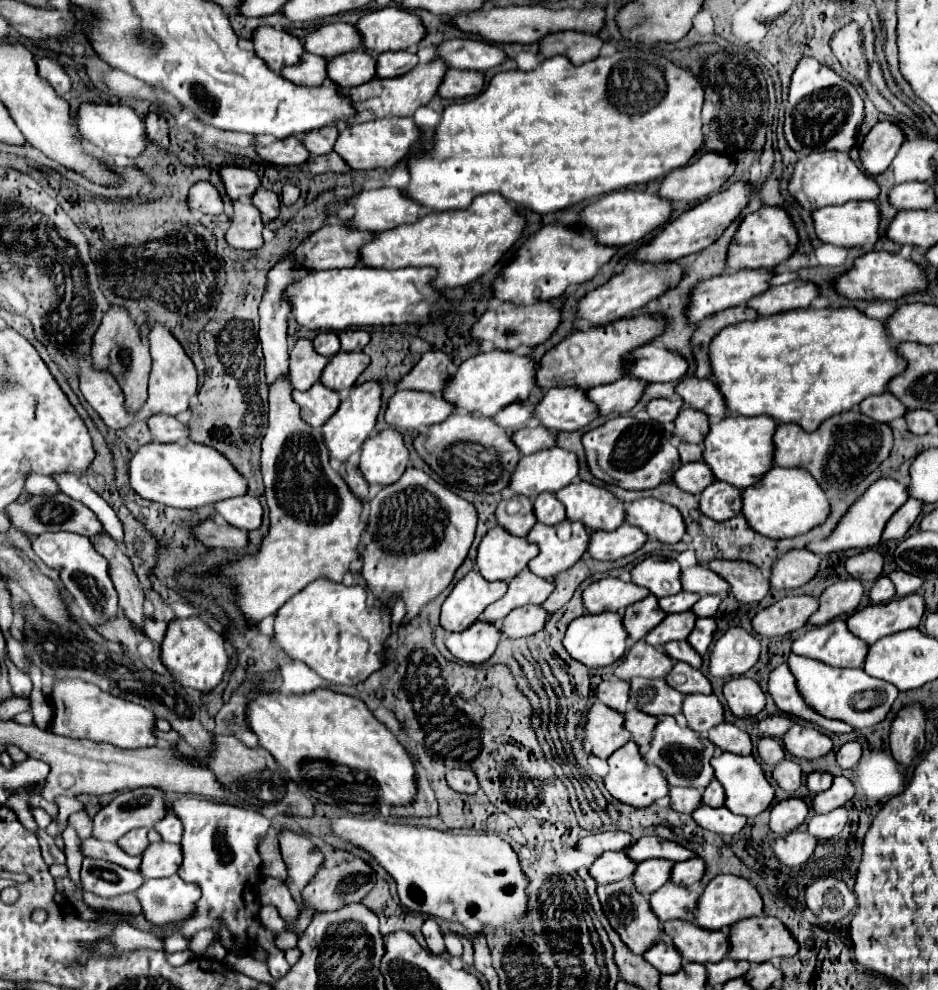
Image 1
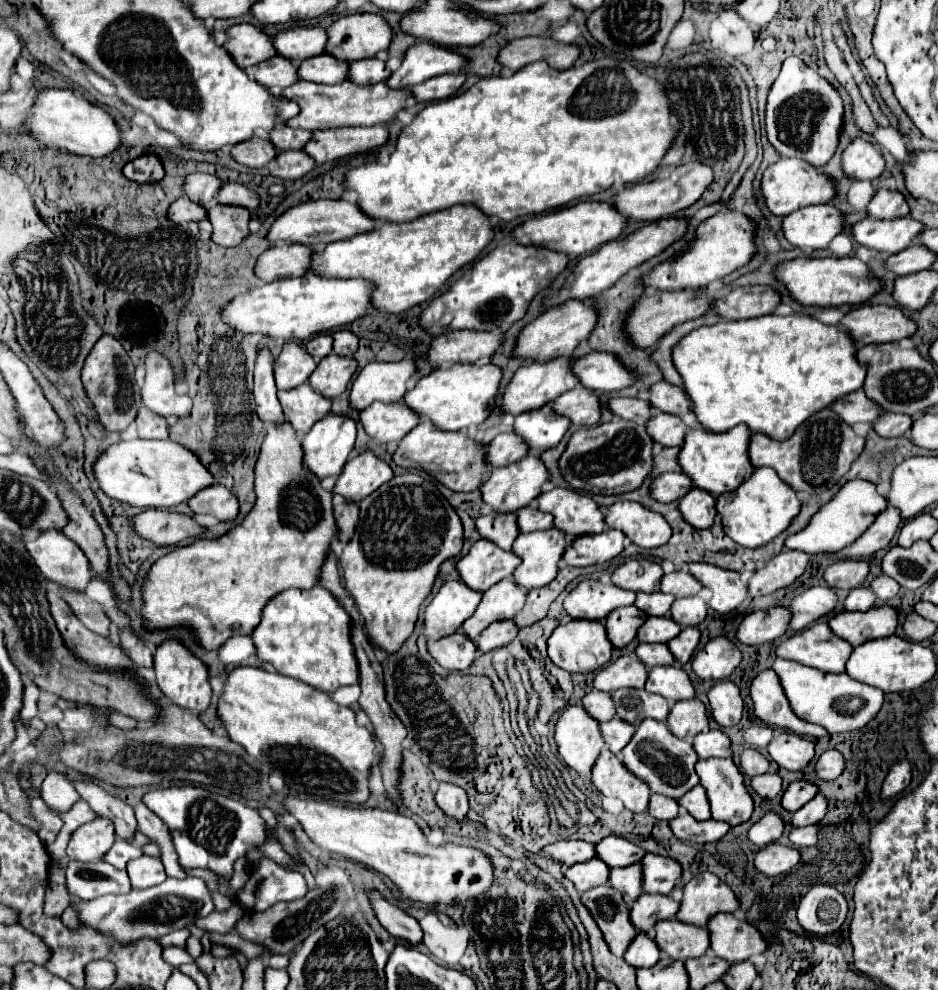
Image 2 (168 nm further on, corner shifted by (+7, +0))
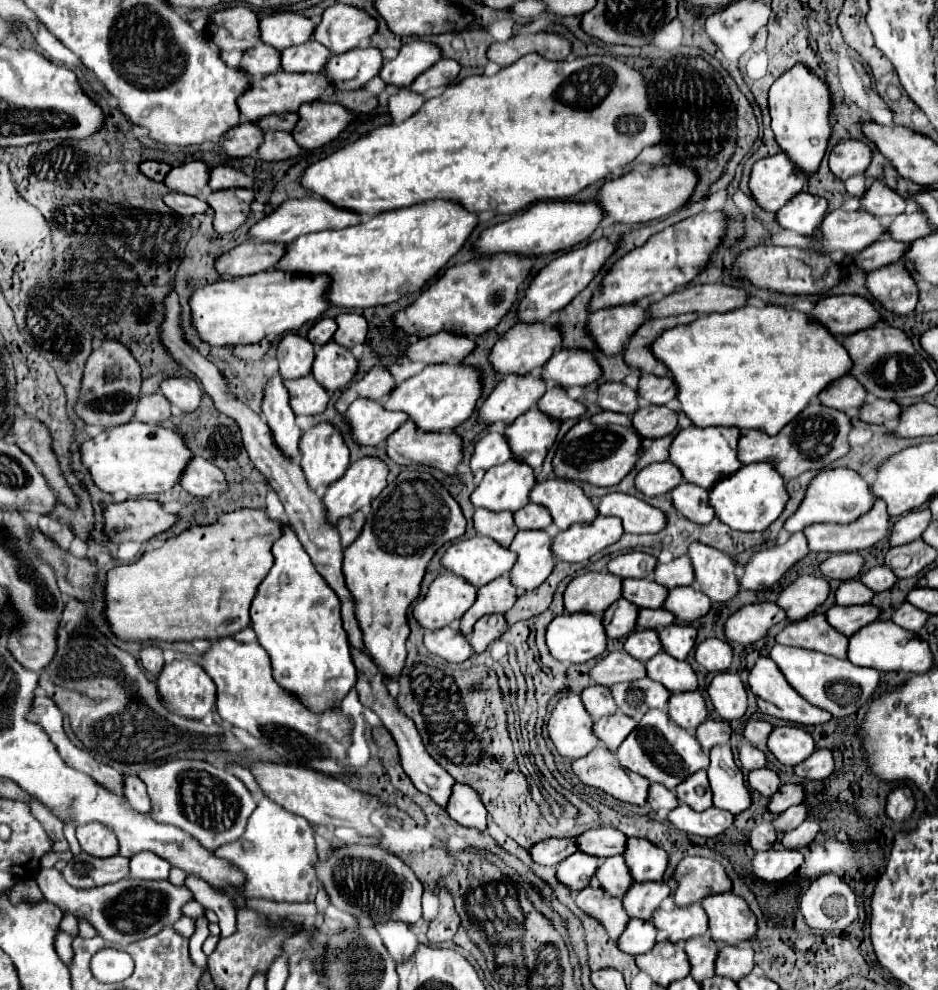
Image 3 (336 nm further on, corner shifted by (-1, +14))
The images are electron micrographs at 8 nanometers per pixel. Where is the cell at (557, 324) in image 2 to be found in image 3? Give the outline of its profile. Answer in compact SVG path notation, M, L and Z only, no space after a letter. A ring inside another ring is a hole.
M543 322L541 326L513 326L507 334L503 334L489 352L489 362L493 370L499 374L529 374L537 372L551 356L555 346L561 346L561 336L555 324Z

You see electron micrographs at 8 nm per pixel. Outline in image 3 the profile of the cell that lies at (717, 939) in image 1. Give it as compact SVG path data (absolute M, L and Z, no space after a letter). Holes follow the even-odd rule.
M701 904L673 908L669 912L659 908L653 914L653 926L665 930L669 940L673 944L679 944L707 932L707 914L701 910Z

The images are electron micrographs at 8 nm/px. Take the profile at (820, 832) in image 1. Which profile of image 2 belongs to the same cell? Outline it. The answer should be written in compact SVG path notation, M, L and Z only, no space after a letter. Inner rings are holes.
M809 824L809 826L801 826L801 828L793 828L789 834L789 840L795 848L815 846L817 834L819 834L819 824Z

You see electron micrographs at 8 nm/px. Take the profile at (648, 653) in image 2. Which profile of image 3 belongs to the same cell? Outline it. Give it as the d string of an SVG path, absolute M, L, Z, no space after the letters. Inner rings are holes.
M641 630L641 632L629 634L627 640L625 640L625 644L623 644L623 648L625 648L627 654L631 654L633 658L637 658L639 662L647 662L657 652L661 652L661 642L657 638L657 632L653 632L653 630Z

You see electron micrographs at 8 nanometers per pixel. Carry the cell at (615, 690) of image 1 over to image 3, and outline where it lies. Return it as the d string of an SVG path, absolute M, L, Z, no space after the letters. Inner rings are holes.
M597 684L587 686L581 692L581 700L583 700L583 706L591 714L593 720L599 720L603 716L617 712L617 704L613 702L611 690L607 686L597 686Z

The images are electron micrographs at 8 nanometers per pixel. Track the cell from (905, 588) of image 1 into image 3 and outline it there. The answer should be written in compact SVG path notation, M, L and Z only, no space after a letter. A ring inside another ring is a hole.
M875 566L871 568L869 572L865 572L861 578L859 578L869 590L873 592L883 592L887 588L891 588L895 584L895 574L887 568L887 566Z

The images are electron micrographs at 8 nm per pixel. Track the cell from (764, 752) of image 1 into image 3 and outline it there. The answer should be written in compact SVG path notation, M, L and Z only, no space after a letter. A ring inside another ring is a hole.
M743 744L739 748L739 762L743 764L745 770L757 770L765 766L765 754L761 750L757 750L755 746Z

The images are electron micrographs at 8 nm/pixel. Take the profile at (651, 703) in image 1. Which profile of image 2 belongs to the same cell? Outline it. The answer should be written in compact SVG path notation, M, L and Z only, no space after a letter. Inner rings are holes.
M619 688L613 692L617 716L637 726L645 718L667 720L669 702L659 694L649 694L643 688Z

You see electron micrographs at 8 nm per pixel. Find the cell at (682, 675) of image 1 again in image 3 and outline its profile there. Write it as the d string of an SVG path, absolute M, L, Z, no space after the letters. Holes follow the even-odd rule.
M659 652L649 662L645 662L647 676L661 682L671 694L697 690L697 676L687 662L677 662L669 654Z

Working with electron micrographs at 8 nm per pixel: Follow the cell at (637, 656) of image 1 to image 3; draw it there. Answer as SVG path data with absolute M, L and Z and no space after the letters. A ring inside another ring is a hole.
M613 652L601 658L591 670L589 670L591 682L601 686L613 686L619 682L633 682L639 678L645 678L645 664L633 660L633 656L625 652Z

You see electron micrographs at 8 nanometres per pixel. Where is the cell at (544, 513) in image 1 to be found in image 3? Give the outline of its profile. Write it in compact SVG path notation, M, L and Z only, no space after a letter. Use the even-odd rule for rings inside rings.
M529 502L525 508L515 512L513 520L519 530L545 530L551 526L549 512L545 508L539 508L533 502Z

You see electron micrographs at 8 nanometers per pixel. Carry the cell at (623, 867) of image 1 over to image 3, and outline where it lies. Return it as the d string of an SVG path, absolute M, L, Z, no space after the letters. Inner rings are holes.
M575 852L571 856L567 856L559 866L557 866L557 880L563 882L569 890L583 890L591 876L593 876L593 870L597 870L599 866L599 858L589 858L587 854L581 854L581 852Z

